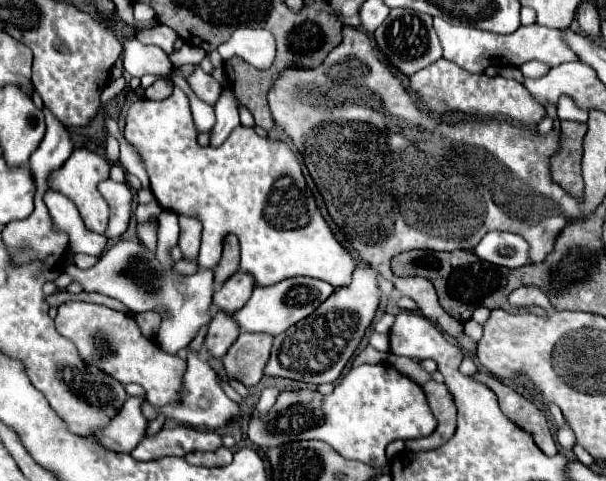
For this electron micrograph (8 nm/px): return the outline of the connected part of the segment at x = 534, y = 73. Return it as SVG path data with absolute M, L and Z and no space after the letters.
M526 61L520 69L522 69L524 77L528 77L528 79L538 79L538 71L548 71L548 67L540 61Z

